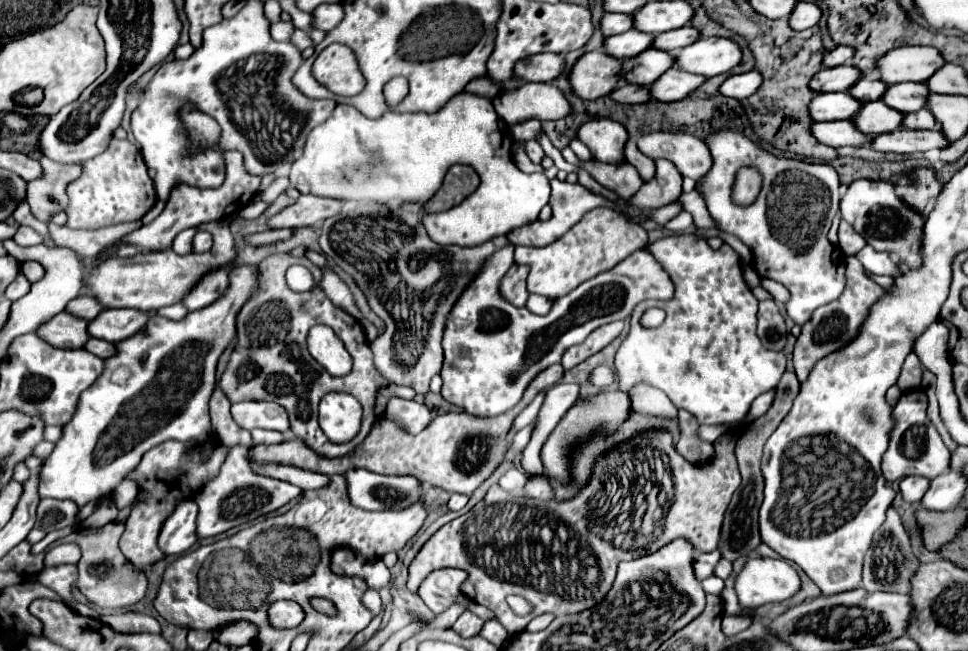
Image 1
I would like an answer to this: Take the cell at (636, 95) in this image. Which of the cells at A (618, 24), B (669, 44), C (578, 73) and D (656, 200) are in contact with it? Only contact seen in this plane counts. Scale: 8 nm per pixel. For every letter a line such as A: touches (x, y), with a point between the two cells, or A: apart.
A: apart
B: apart
C: touches (614, 89)
D: apart

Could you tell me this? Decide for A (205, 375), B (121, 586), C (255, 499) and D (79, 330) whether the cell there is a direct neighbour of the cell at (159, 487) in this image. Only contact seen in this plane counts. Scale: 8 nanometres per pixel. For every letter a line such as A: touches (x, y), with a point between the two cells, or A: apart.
A: touches (175, 441)
B: touches (124, 554)
C: touches (215, 476)
D: apart

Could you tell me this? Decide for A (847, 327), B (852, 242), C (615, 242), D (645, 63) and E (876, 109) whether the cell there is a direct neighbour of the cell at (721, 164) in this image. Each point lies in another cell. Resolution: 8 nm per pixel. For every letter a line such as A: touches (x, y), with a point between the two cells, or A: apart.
A: touches (831, 300)
B: touches (841, 250)
C: apart
D: apart
E: apart

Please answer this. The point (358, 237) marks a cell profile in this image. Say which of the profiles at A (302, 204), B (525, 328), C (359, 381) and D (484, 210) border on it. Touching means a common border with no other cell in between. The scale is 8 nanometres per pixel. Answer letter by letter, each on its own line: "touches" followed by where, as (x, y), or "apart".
A: touches (327, 218)
B: touches (457, 298)
C: touches (383, 376)
D: touches (455, 244)

